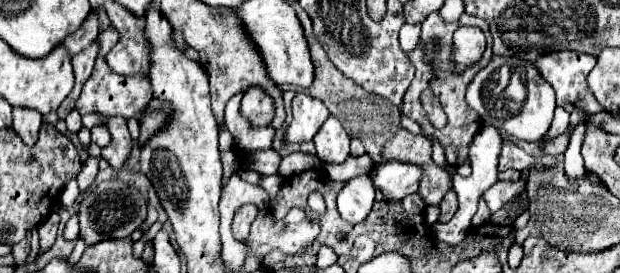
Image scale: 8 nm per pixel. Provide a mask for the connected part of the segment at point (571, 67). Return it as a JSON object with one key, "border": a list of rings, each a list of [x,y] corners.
{"border":[[[560,50],[560,52],[542,54],[534,64],[540,70],[540,74],[556,90],[556,102],[558,102],[558,106],[562,106],[568,112],[578,110],[578,112],[586,112],[586,114],[594,114],[594,112],[602,110],[602,106],[596,102],[596,98],[592,96],[592,92],[586,86],[586,76],[596,66],[596,58],[594,56],[580,54],[580,52],[574,52],[574,50]]]}

